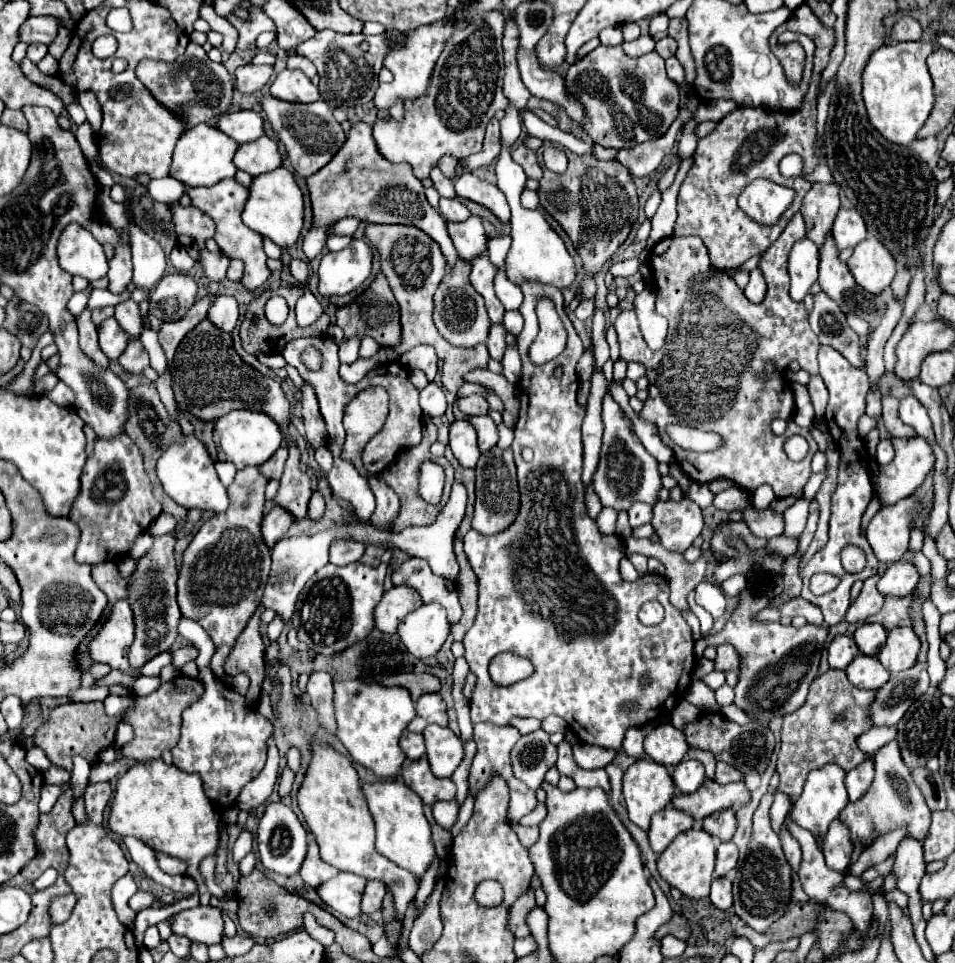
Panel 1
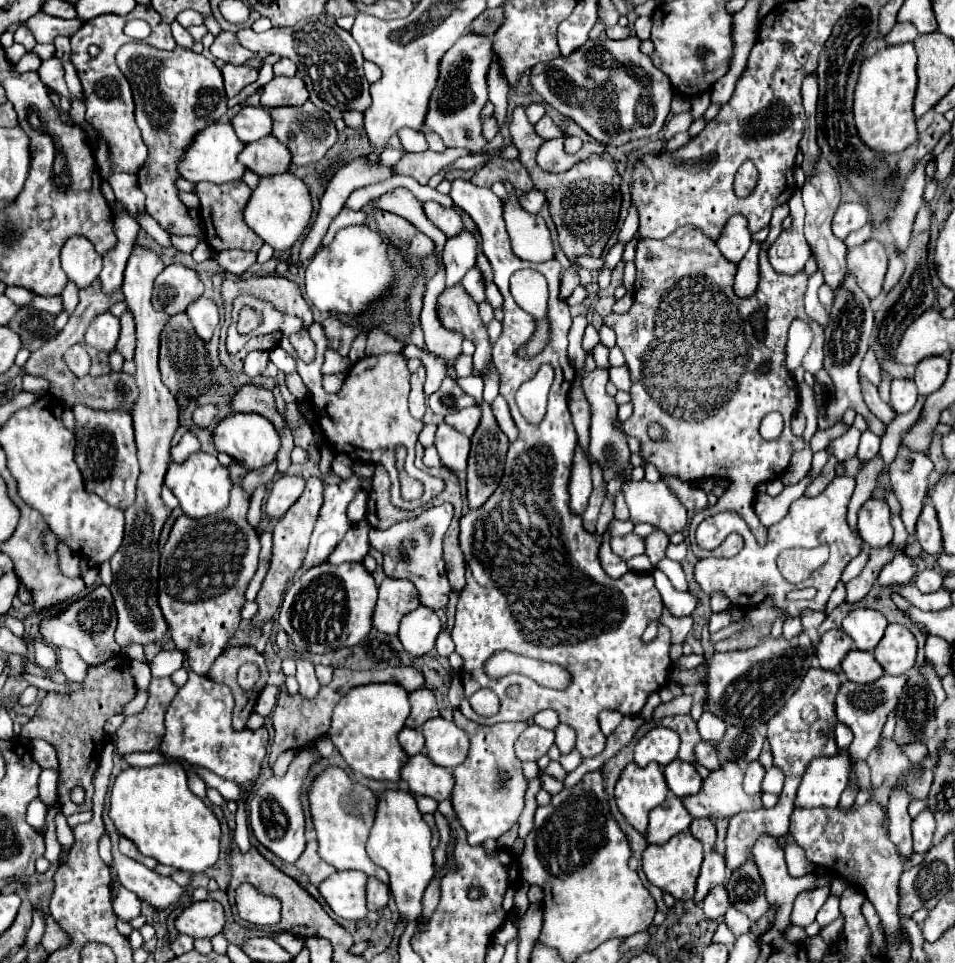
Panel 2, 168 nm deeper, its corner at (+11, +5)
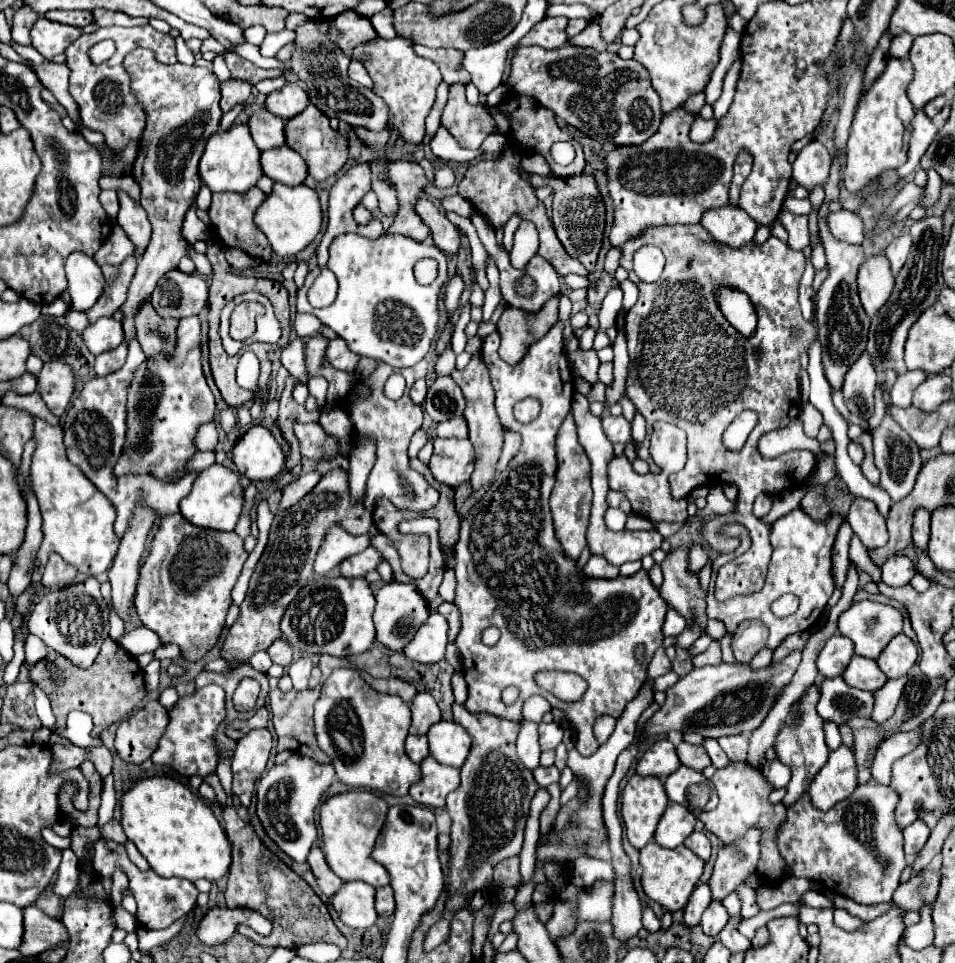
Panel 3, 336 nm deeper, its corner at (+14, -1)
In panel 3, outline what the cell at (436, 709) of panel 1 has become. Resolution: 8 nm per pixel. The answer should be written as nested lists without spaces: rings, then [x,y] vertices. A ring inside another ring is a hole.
[[[416,694],[412,700],[412,726],[410,734],[426,734],[432,724],[440,722],[442,714],[440,708],[436,706],[436,700],[430,694]]]

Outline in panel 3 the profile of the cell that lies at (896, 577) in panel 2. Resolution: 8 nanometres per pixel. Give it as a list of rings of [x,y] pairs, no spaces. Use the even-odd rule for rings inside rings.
[[[894,554],[882,564],[882,582],[888,586],[906,586],[914,574],[916,568],[912,560],[902,554]]]

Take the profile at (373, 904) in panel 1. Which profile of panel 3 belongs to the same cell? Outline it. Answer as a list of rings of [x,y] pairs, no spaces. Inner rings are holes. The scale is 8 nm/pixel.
[[[390,886],[376,890],[376,910],[380,916],[392,916],[394,914],[396,902],[394,902],[394,890]]]

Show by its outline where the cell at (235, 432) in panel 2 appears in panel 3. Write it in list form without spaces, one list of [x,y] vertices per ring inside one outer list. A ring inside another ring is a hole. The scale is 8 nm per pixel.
[[[256,424],[236,442],[232,460],[238,466],[240,474],[252,482],[258,482],[274,480],[284,470],[286,456],[270,430]]]

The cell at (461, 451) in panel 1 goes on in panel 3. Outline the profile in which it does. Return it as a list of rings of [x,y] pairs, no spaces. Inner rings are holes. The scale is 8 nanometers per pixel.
[[[458,438],[434,440],[430,470],[440,484],[456,488],[462,482],[470,480],[474,472],[474,462],[476,462],[476,454],[470,440],[458,440]]]

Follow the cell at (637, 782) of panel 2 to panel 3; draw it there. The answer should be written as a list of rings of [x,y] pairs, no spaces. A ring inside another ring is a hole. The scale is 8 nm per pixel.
[[[634,774],[628,780],[626,788],[622,790],[622,820],[628,830],[626,836],[636,850],[642,850],[654,838],[656,824],[662,818],[666,808],[668,808],[668,796],[666,796],[666,790],[664,790],[664,784],[660,778],[656,778],[656,776],[642,778],[642,776]]]

